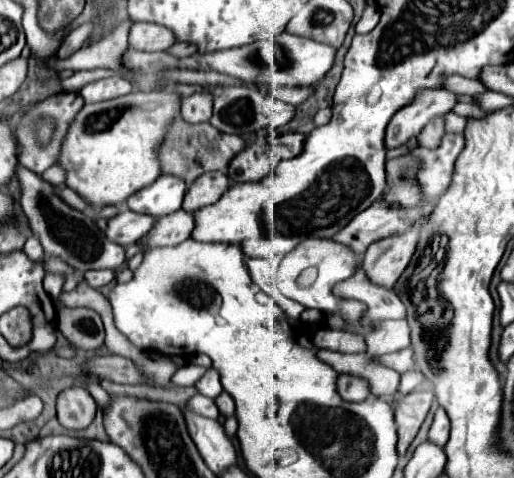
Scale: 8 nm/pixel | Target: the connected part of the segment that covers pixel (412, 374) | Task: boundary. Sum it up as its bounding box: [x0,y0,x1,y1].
[399,371,423,395]

